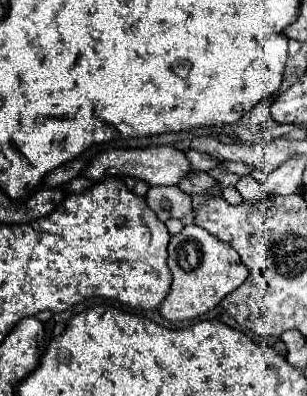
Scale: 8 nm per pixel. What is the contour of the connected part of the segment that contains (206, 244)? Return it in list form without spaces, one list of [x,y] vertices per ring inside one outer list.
[[[186,226],[180,234],[172,236],[168,246],[168,266],[174,282],[160,306],[160,314],[170,322],[192,320],[206,314],[248,278],[248,268],[242,264],[236,250],[226,246],[226,242],[216,240],[200,226]]]

